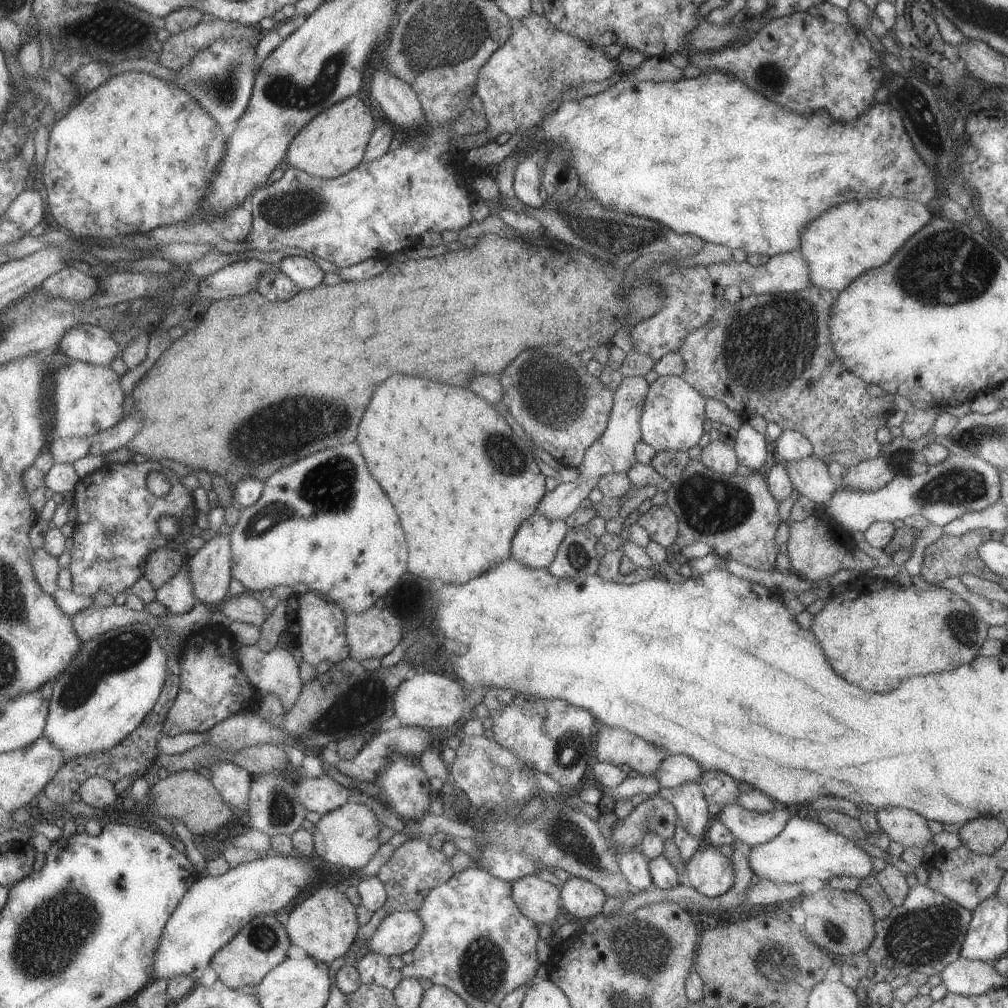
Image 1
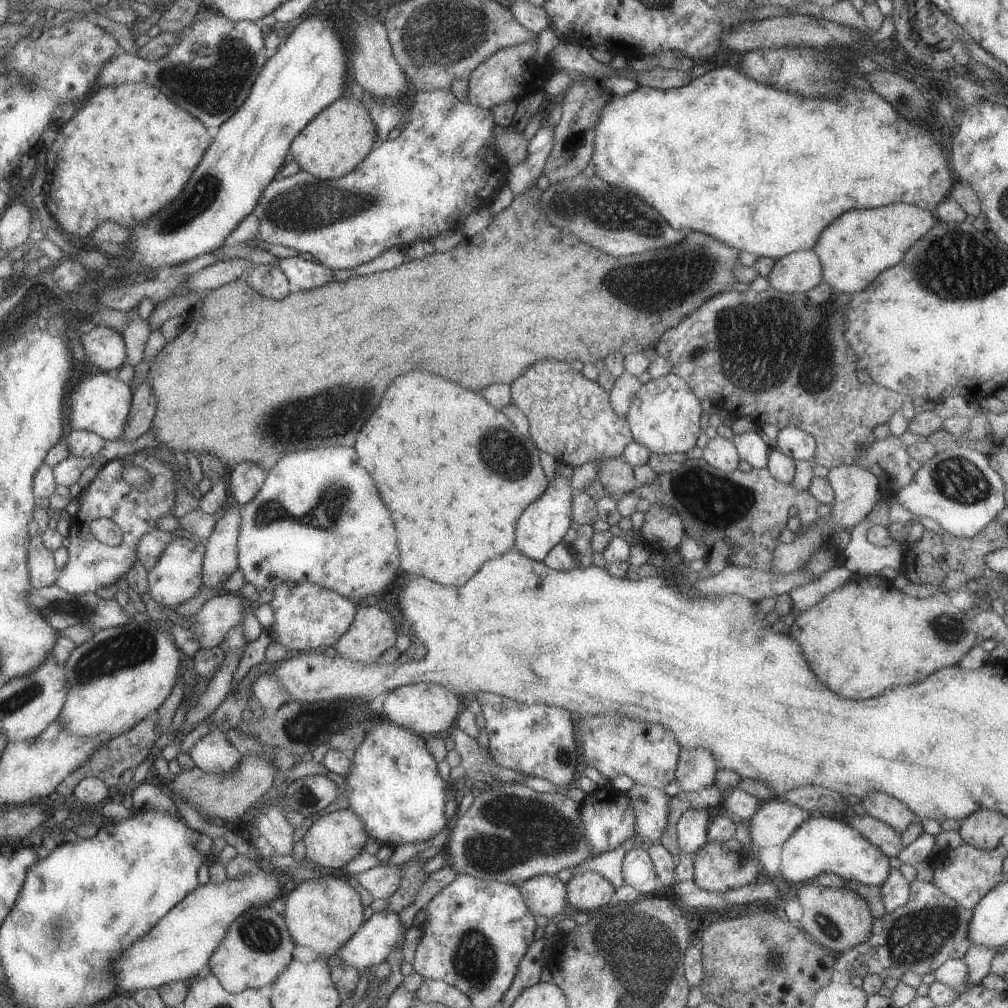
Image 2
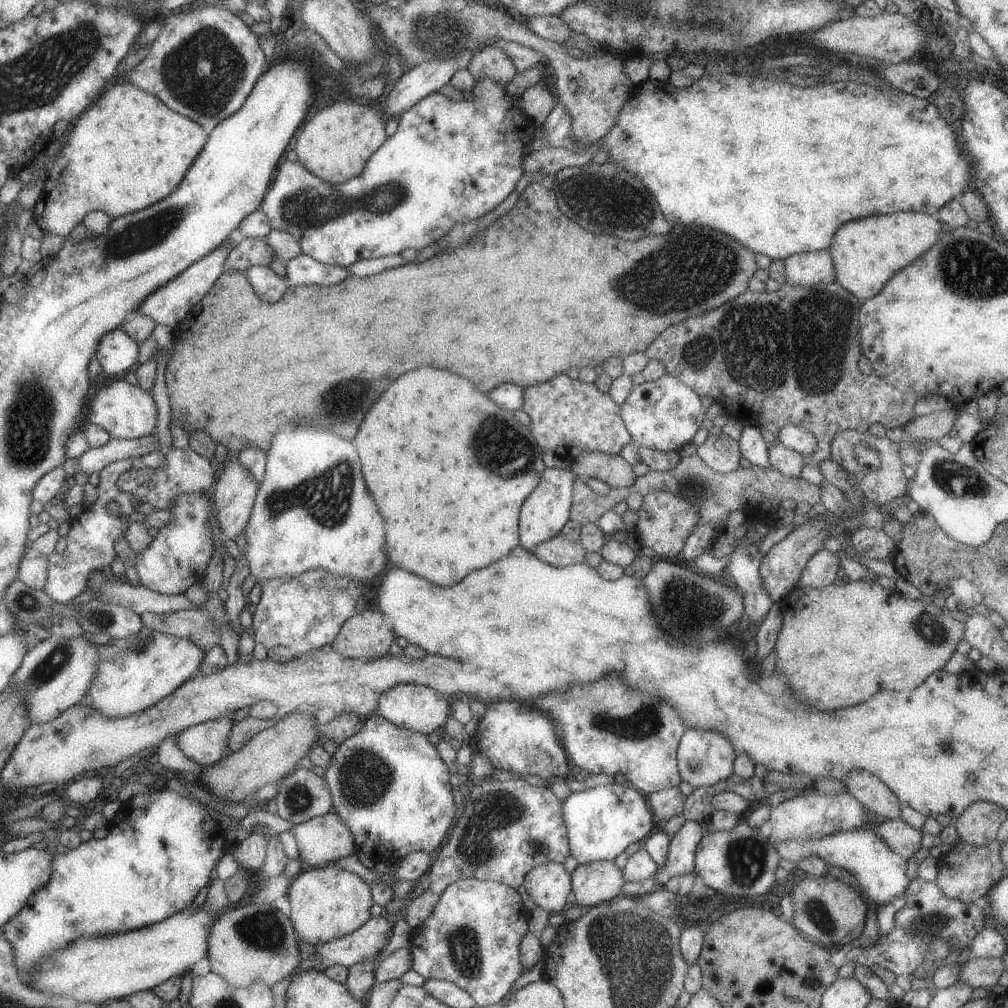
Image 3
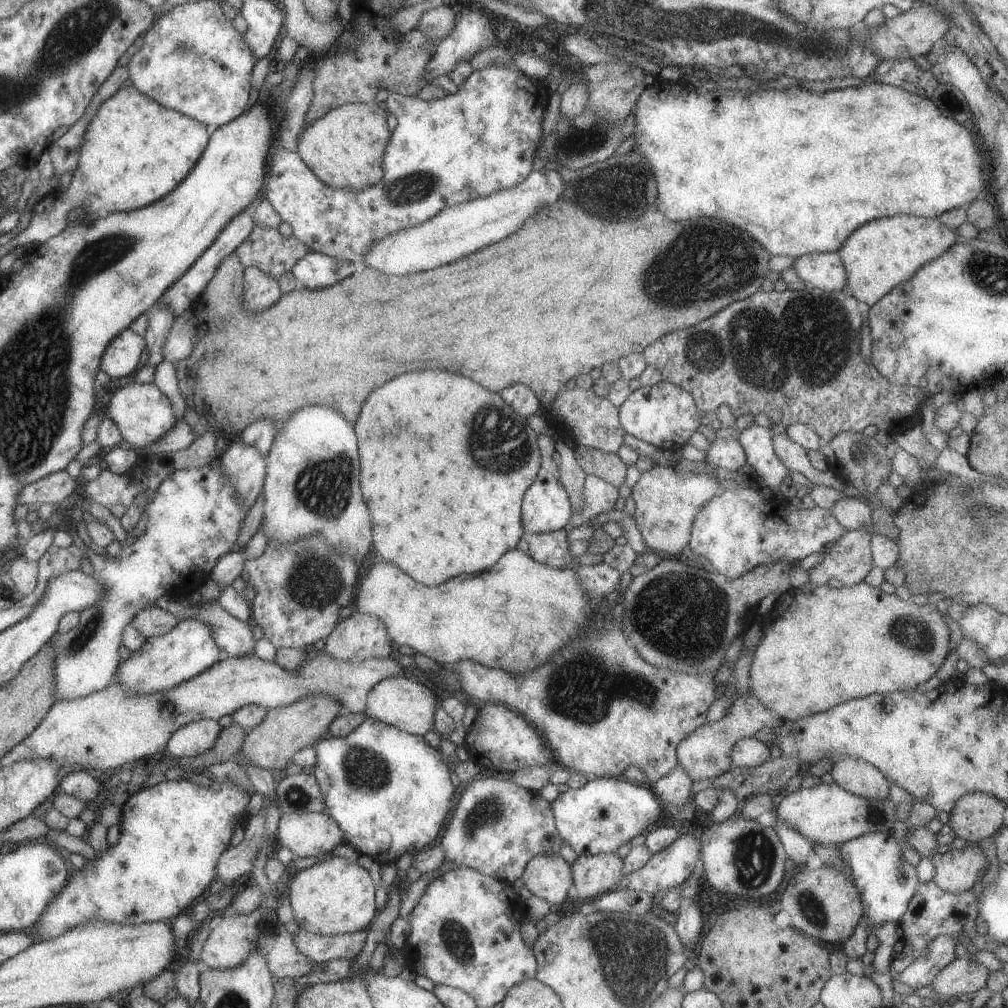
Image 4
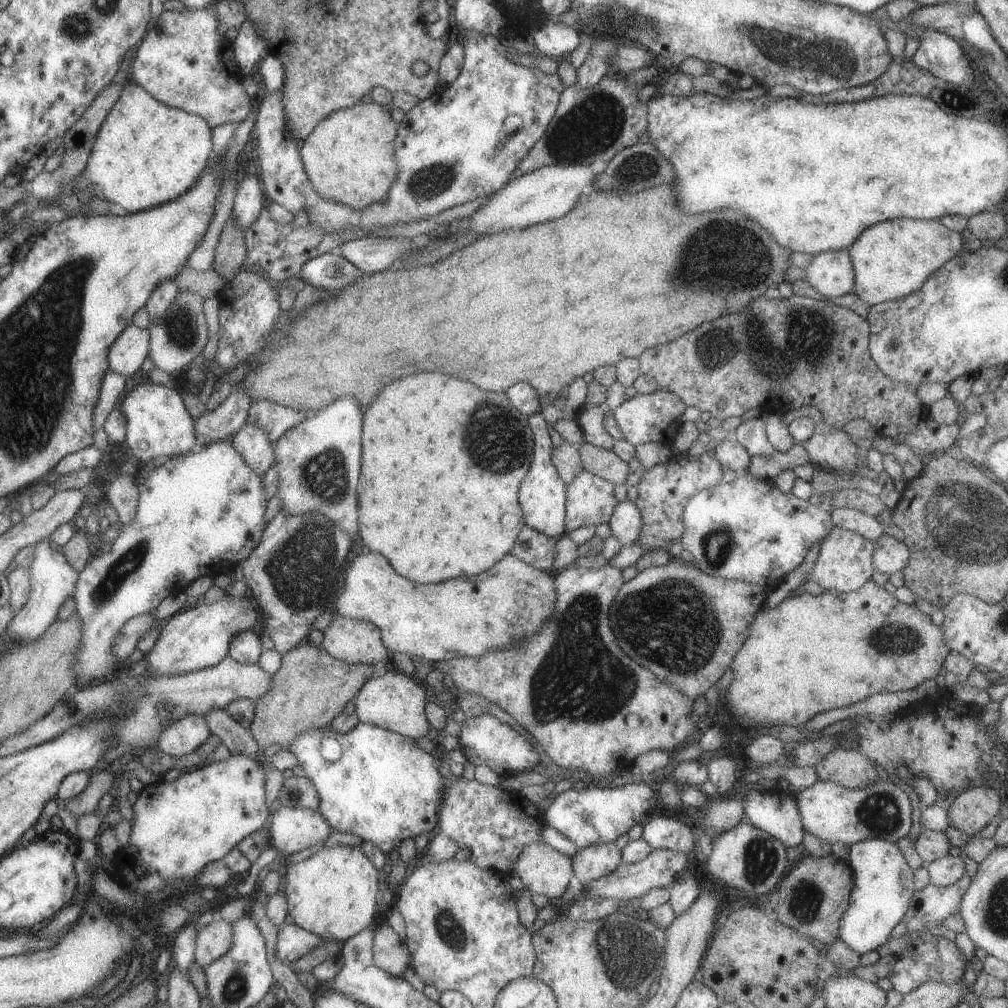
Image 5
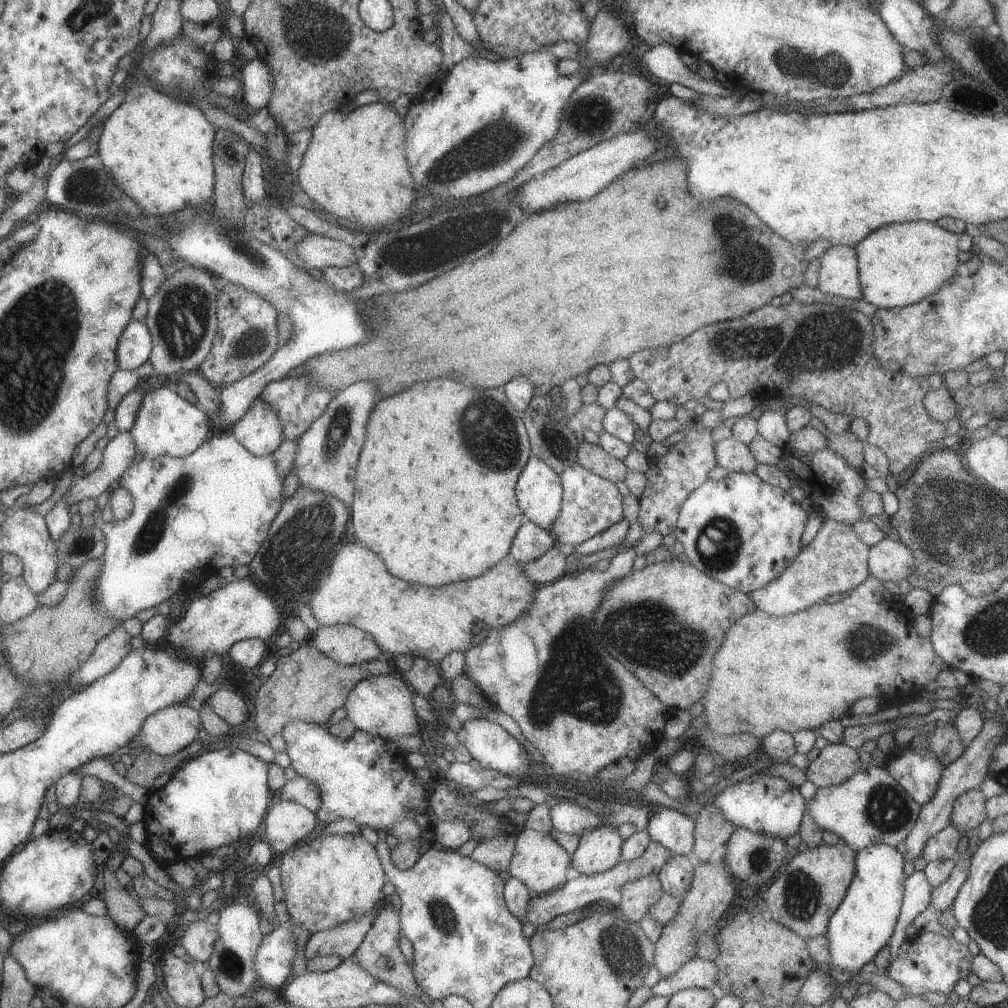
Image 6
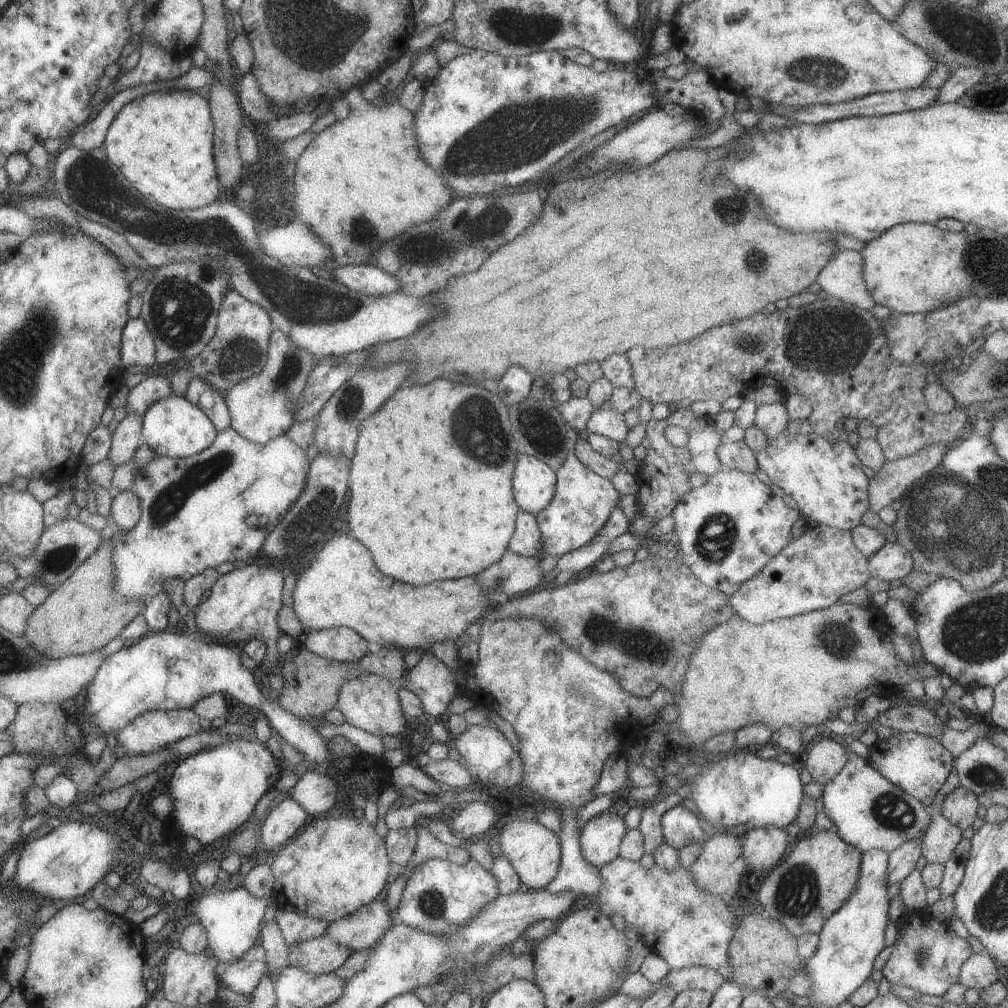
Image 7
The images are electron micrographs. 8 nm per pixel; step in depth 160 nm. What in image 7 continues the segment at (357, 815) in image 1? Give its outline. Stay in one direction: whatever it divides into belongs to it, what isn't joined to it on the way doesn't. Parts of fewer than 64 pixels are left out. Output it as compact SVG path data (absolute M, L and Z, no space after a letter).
M289 796L273 807L260 828L261 854L279 851L299 828L305 826L306 816L305 810Z

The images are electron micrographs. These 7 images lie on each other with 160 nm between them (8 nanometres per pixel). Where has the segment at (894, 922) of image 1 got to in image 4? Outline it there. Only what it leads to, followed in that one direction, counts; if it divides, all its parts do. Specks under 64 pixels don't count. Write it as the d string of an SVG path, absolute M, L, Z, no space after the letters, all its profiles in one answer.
M932 881L919 883L915 888L905 914L896 922L898 926L897 942L893 946L890 968L899 973L904 970L913 960L928 953L929 942L937 936L960 936L972 933L975 927L977 910L975 910L975 896L971 890L950 894L940 890Z

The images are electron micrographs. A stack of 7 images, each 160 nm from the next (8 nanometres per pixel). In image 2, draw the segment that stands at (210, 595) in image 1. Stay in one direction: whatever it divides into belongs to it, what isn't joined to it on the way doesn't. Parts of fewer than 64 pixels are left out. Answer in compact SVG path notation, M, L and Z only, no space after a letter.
M228 508L214 523L204 543L201 576L205 588L221 589L224 582L237 570L236 542L240 516L237 508Z

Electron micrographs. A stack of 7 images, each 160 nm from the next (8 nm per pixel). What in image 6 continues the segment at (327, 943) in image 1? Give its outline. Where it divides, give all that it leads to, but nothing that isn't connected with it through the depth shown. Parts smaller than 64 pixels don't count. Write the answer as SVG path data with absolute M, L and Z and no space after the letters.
M331 835L316 837L309 844L298 843L283 853L279 864L283 901L289 915L289 922L313 934L335 928L337 925L374 912L377 899L381 898L381 886L386 874L380 865L376 848L358 835Z

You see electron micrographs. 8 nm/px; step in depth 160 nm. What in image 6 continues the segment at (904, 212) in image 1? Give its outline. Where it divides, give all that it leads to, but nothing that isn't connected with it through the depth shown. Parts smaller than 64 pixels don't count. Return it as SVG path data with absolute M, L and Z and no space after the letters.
M905 221L889 223L877 230L870 231L855 246L856 261L858 266L858 279L863 300L875 308L890 309L891 307L904 307L908 304L919 302L925 295L933 294L942 282L955 275L957 268L957 252L975 251L973 238L965 232L952 233L937 224L929 221Z

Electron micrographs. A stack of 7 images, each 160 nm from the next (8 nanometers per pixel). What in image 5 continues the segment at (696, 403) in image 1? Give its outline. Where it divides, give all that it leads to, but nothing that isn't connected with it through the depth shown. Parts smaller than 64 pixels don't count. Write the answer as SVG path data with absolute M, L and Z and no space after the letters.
M659 389L651 394L636 394L623 401L615 410L612 410L616 425L622 432L623 439L633 446L641 443L661 443L670 445L679 426L683 422L683 410L686 404L675 394Z

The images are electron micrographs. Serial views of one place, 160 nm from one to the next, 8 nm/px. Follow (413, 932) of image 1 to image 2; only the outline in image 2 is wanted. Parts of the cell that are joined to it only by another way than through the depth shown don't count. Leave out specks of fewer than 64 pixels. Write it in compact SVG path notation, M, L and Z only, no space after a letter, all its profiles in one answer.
M385 909L370 915L335 954L359 972L383 962L398 942L403 942L403 923L397 913Z

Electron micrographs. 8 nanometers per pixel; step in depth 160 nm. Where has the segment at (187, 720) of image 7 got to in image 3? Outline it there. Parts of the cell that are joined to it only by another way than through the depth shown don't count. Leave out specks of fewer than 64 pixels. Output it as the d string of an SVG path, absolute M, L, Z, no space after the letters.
M232 714L184 728L176 736L177 748L202 767L213 766L228 755L228 738L234 723Z

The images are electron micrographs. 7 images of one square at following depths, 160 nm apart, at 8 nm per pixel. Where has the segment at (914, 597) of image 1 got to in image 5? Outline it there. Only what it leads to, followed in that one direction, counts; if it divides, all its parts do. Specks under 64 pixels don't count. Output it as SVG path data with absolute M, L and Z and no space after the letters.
M871 578L861 588L854 591L839 592L828 590L818 592L815 595L810 595L804 590L796 591L783 599L774 608L768 609L763 606L763 608L753 615L752 620L748 628L747 638L743 641L739 652L736 652L737 656L735 656L735 660L733 660L733 666L735 666L733 682L731 682L731 686L723 694L725 701L723 707L727 708L733 724L741 728L757 728L765 725L787 725L797 729L812 716L830 711L831 709L848 707L868 696L877 693L898 693L907 689L915 689L923 680L935 678L939 674L939 670L943 666L944 658L949 652L948 646L944 641L944 636L942 635L941 626L933 624L931 619L929 619L929 615L925 615L919 611L914 604L901 603L893 594L887 593L882 586L875 584Z

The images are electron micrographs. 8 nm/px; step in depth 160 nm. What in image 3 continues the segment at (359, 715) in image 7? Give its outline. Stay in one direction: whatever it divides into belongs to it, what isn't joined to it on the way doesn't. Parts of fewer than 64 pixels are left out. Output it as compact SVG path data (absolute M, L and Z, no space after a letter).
M405 683L384 690L378 698L375 714L381 715L386 721L404 729L427 735L441 728L450 714L448 697L431 687Z

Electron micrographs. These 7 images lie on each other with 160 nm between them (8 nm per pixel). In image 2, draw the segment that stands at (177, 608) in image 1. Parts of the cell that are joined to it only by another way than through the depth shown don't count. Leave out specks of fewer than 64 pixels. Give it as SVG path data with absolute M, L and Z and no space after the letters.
M177 537L174 541L165 545L159 555L156 565L146 572L148 582L148 594L150 597L167 609L174 609L189 598L195 596L202 584L201 568L204 557L204 543L199 539L189 540L185 537Z

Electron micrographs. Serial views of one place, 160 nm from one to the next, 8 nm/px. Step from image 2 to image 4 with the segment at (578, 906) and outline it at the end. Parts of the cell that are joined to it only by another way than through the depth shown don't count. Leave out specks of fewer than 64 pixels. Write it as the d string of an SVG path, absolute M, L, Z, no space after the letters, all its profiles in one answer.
M615 852L577 856L570 865L578 897L593 899L616 888L622 878L622 859Z

